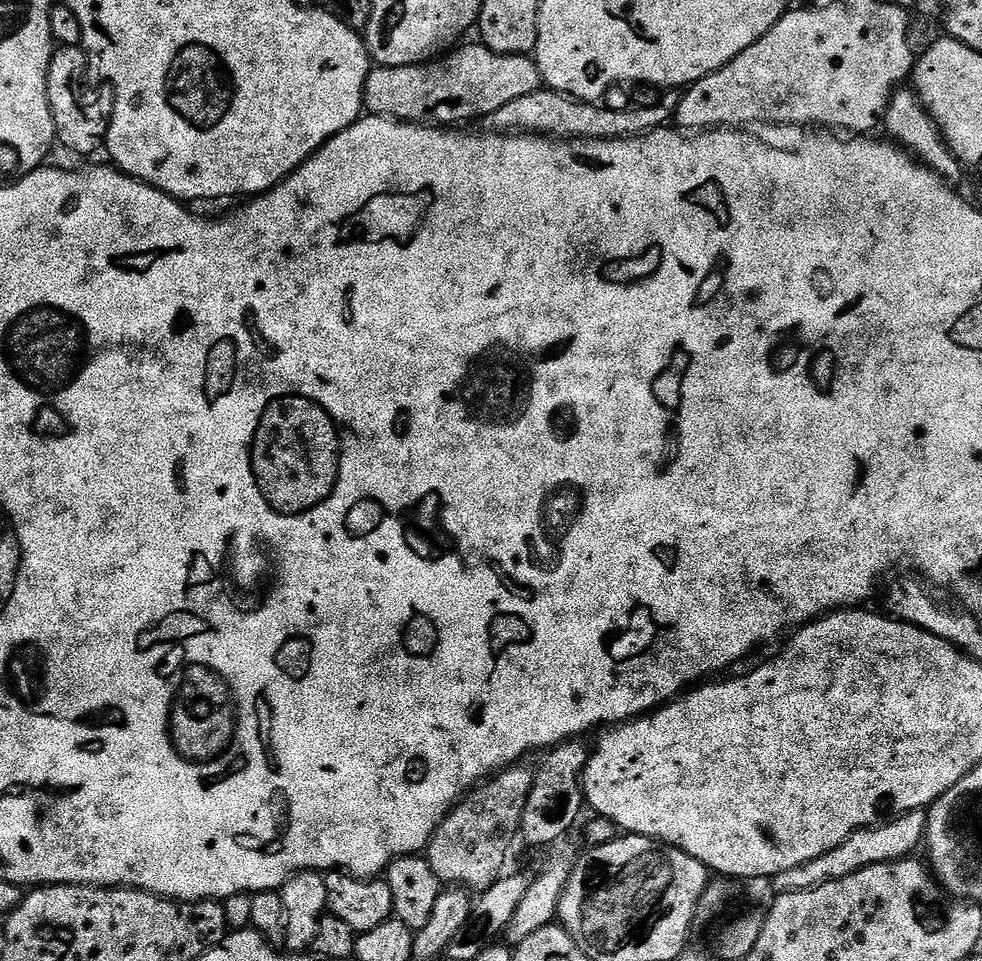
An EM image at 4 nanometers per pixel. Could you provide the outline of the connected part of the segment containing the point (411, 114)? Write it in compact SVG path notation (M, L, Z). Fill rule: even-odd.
M479 42L457 47L445 60L410 66L373 67L366 78L364 106L373 116L388 116L410 124L460 126L463 120L483 121L517 98L542 87L540 71L532 56L498 54Z

